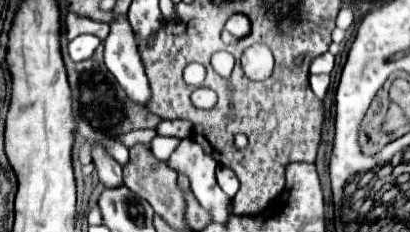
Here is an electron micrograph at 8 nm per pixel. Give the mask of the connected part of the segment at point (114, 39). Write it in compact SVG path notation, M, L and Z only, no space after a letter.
M121 17L111 23L111 33L105 39L105 65L115 75L119 85L127 91L127 95L135 103L145 105L151 95L151 89L127 17Z

